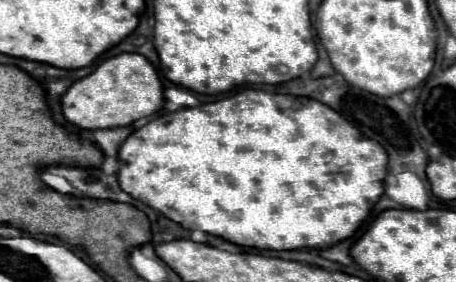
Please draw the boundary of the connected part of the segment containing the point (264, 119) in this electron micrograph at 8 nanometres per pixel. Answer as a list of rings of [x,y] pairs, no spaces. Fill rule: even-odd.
[[[246,88],[234,96],[228,96],[218,102],[202,104],[196,108],[184,108],[176,112],[162,114],[148,122],[146,126],[132,132],[126,142],[120,146],[120,170],[118,180],[120,188],[128,192],[132,198],[144,202],[146,206],[162,212],[166,218],[182,224],[188,230],[202,230],[214,236],[220,236],[228,242],[234,242],[238,246],[252,246],[260,250],[300,250],[300,248],[316,248],[326,250],[346,238],[350,238],[360,224],[368,218],[370,210],[378,202],[378,198],[384,194],[384,178],[388,174],[388,154],[386,150],[376,142],[366,138],[356,126],[352,126],[346,118],[342,118],[336,110],[330,106],[304,98],[304,96],[292,96],[292,94],[272,94],[264,90]]]

